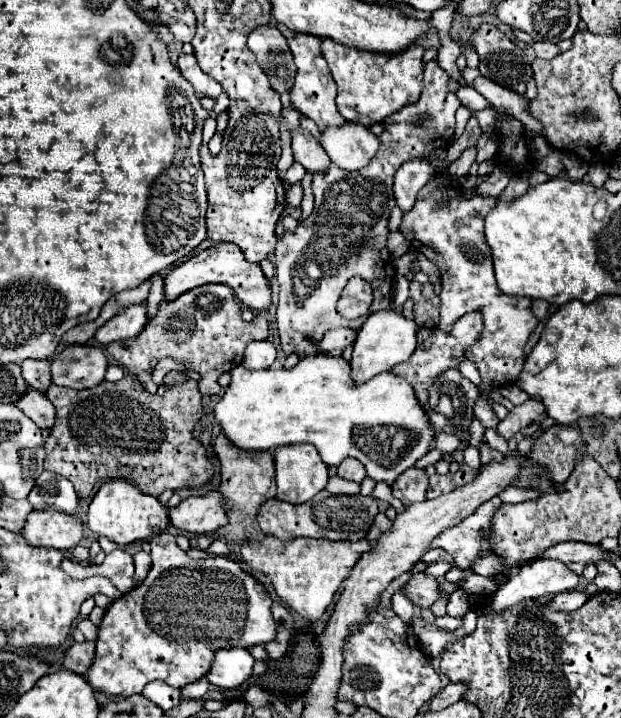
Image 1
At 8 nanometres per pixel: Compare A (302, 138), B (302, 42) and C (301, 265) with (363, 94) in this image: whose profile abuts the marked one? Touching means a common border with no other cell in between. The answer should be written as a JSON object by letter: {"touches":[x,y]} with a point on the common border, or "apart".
{"A":"apart","B":{"touches":[334,82]},"C":{"touches":[413,102]}}

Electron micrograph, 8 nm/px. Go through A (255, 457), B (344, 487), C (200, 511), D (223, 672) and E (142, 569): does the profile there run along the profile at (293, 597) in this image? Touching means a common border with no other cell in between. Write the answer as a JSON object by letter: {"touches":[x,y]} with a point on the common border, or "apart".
{"A":{"touches":[252,539]},"B":"apart","C":"apart","D":"apart","E":"apart"}

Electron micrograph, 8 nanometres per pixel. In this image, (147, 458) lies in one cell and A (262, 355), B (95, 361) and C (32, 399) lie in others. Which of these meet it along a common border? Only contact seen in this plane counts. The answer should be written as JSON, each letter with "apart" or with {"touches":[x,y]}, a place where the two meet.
{"A":"apart","B":{"touches":[77,388]},"C":{"touches":[54,408]}}

